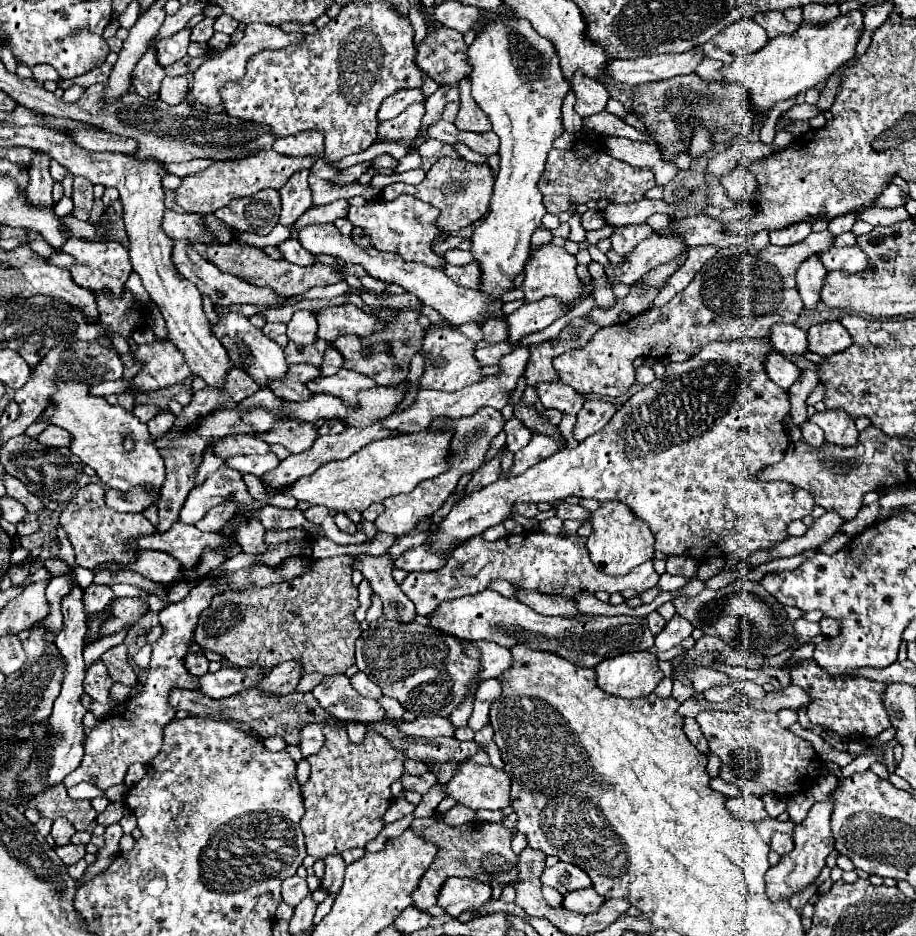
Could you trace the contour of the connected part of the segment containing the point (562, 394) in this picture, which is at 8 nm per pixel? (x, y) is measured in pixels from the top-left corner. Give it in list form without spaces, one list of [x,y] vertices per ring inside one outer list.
[[[543,383],[537,393],[543,407],[553,407],[567,415],[577,415],[585,403],[585,397],[581,393],[563,383]]]

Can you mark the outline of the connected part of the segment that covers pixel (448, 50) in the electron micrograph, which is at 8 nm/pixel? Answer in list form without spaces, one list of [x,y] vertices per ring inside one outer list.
[[[435,23],[437,31],[427,35],[419,45],[415,63],[437,83],[449,85],[463,77],[469,77],[473,67],[467,61],[467,43],[459,31],[441,27]]]

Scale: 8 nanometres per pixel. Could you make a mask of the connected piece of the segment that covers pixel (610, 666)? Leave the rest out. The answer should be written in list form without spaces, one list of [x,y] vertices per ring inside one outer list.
[[[649,651],[625,653],[613,659],[603,659],[595,667],[597,687],[609,695],[635,699],[653,693],[655,685],[663,679],[659,661]]]

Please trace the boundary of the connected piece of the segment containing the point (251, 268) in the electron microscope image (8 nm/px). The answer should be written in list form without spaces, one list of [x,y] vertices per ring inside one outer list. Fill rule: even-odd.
[[[235,241],[225,243],[225,245],[211,245],[207,249],[207,259],[225,273],[247,279],[249,283],[259,285],[259,287],[269,285],[273,291],[277,291],[277,295],[285,295],[285,297],[301,295],[301,293],[305,293],[307,289],[311,289],[315,285],[325,287],[325,285],[345,281],[347,275],[355,275],[357,279],[367,275],[367,271],[361,265],[353,265],[353,263],[343,265],[339,269],[323,265],[323,263],[313,263],[313,265],[307,265],[307,267],[299,267],[299,265],[293,265],[293,263],[283,261],[283,259],[271,259],[263,249],[257,249],[257,247],[251,247],[251,245],[241,245],[241,243],[235,243]]]

